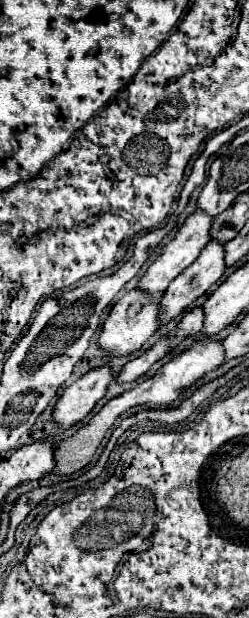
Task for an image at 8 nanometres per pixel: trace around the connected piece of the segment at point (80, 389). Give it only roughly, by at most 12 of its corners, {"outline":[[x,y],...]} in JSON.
{"outline":[[110,365],[64,389],[54,419],[64,429],[82,421],[106,395]]}

